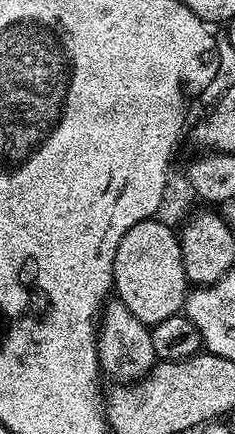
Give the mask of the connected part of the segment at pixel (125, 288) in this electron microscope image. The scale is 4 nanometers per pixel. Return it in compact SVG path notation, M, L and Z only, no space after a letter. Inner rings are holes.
M151 219L136 223L136 227L132 227L132 231L128 231L124 235L124 239L120 239L120 247L116 247L116 259L114 260L113 292L116 294L117 300L122 301L124 307L128 307L128 311L132 311L132 315L136 315L136 319L140 319L140 323L151 327L172 315L182 313L188 292L179 234L175 230L173 233L164 222L158 220Z

